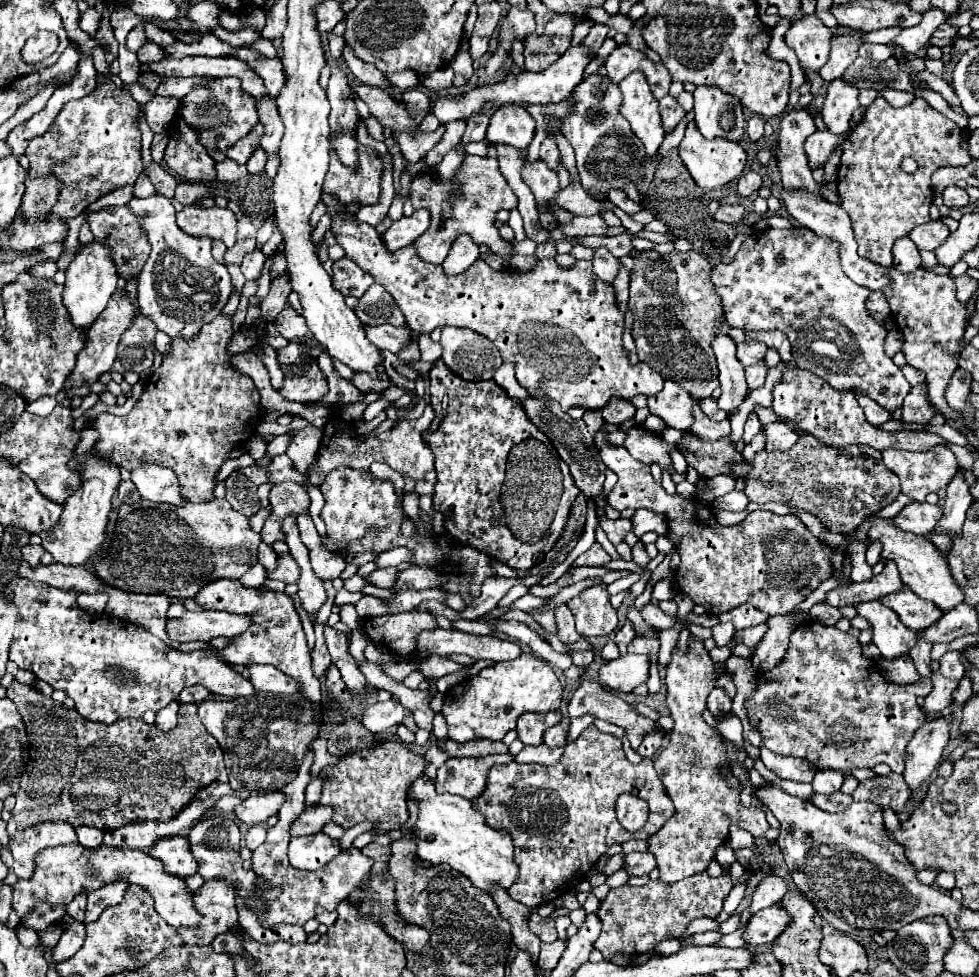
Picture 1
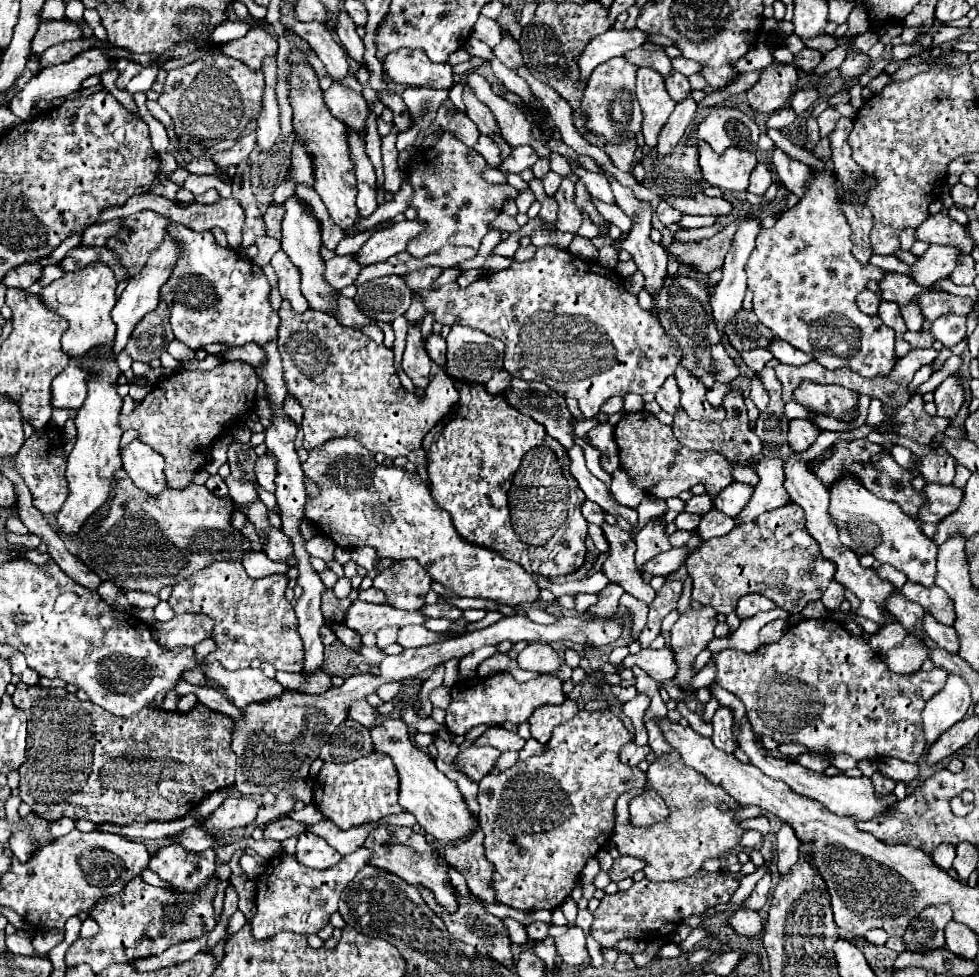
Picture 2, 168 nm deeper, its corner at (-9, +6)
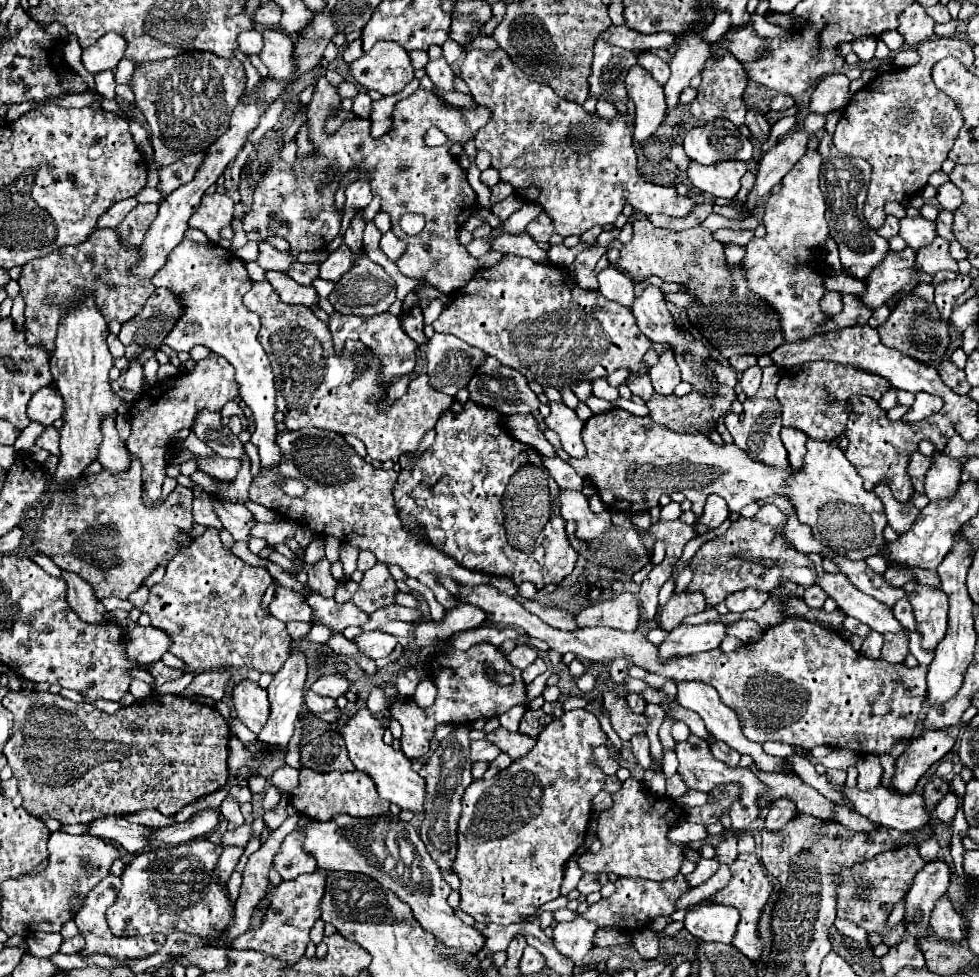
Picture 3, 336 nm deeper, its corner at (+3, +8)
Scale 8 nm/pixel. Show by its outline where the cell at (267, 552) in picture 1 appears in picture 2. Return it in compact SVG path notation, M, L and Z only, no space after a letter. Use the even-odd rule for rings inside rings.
M257 499L255 503L251 503L251 505L247 505L247 507L243 507L243 505L235 505L235 511L243 513L243 515L255 525L255 529L257 529L257 533L259 533L259 537L261 537L261 545L263 545L263 541L265 541L265 533L267 533L267 529L271 527L271 523L269 523L269 519L267 519L269 509L263 505L263 501Z

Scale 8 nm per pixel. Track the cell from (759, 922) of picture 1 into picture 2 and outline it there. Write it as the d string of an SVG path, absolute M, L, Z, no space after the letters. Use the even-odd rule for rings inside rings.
M735 909L733 915L727 919L729 927L737 933L737 935L743 935L743 937L755 937L755 935L761 935L763 933L763 919L759 913L755 911L749 911L749 909Z

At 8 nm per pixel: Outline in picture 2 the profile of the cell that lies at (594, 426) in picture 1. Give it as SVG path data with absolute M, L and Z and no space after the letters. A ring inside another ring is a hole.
M573 417L573 419L571 419L573 433L575 433L577 437L581 437L583 441L585 441L585 435L589 433L589 429L593 429L597 423L599 423L599 421L597 421L595 417L593 417L593 419L577 419L577 417Z

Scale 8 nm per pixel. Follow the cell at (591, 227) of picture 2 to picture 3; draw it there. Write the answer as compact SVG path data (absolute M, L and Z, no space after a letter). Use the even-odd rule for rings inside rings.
M469 51L461 65L461 77L471 89L475 101L491 111L491 119L485 127L481 127L475 135L477 149L491 153L491 165L499 169L501 181L507 181L515 187L515 195L521 201L539 203L553 219L555 233L567 235L583 235L595 225L607 225L617 219L623 211L625 197L629 203L643 211L645 215L663 213L673 217L685 217L695 209L695 199L681 197L675 187L661 187L639 179L637 173L637 157L633 146L633 127L627 125L625 115L617 115L609 121L593 117L585 113L585 109L577 103L569 103L555 95L549 85L541 85L531 81L519 67L515 67L507 53L483 53Z

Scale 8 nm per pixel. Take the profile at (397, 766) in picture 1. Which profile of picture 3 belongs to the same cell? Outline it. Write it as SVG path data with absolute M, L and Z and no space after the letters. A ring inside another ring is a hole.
M301 769L299 787L289 797L291 805L315 821L331 821L333 817L345 813L351 817L381 817L389 813L389 803L379 797L373 779L365 771L331 771L315 773L313 769Z

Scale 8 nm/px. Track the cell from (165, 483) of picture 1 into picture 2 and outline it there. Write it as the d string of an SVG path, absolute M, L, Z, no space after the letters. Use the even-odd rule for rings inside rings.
M135 439L121 449L121 457L123 457L123 469L127 471L135 487L143 489L149 495L157 495L165 489L165 475L163 475L165 461L157 451Z

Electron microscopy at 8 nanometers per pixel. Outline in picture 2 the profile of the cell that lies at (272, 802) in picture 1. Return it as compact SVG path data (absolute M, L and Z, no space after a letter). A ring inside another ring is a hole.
M227 797L203 823L203 827L215 835L233 827L247 827L255 821L259 805L245 797Z

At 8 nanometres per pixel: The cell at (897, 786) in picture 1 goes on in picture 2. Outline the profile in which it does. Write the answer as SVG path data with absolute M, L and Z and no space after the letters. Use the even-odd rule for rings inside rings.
M883 759L879 761L879 771L895 781L905 781L909 783L911 779L915 779L919 775L919 767L913 763L903 763L903 761L895 761L895 759Z

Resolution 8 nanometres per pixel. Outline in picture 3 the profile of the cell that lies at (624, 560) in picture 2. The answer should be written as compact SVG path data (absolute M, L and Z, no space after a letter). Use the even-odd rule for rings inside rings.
M561 491L561 515L565 521L573 521L577 525L577 539L583 539L587 543L597 539L613 525L609 511L595 515L589 509L587 497L575 491Z

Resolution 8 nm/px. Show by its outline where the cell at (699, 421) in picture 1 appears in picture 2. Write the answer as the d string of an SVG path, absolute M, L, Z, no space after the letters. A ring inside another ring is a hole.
M677 365L673 375L679 381L681 407L689 413L691 419L697 419L697 421L723 421L725 419L723 407L713 407L705 399L707 389L693 373L687 373L687 369Z

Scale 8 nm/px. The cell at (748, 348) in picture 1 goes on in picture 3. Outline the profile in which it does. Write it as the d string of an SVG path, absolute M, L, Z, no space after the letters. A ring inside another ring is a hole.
M735 355L729 359L729 365L737 371L737 373L743 373L745 369L757 365L757 357L755 355Z

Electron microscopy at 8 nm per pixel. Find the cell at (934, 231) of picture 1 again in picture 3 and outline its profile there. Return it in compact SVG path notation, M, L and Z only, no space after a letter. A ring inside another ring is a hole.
M905 217L905 219L901 219L899 225L901 225L899 235L913 249L927 247L937 237L937 225L935 225L935 221L929 221L925 217Z

